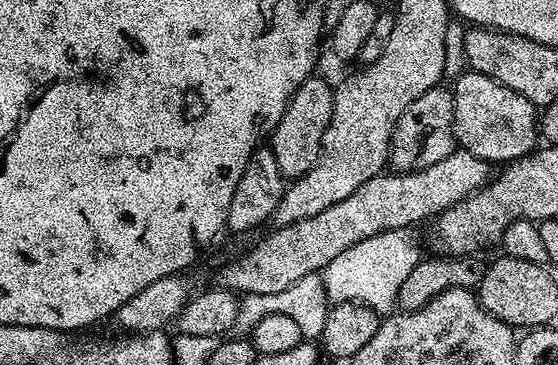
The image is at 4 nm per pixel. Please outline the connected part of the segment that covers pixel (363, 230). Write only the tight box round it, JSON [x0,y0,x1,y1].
[220,147,490,295]

